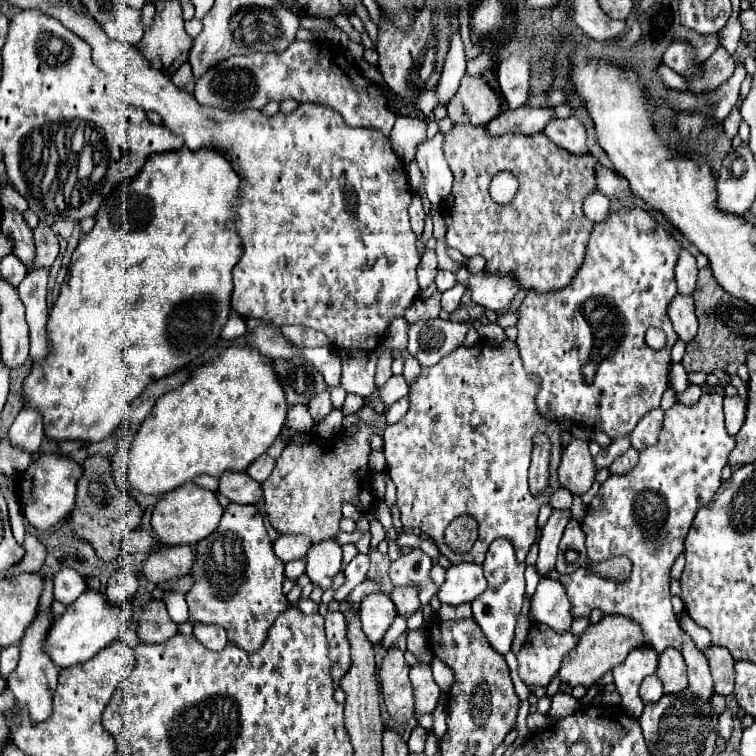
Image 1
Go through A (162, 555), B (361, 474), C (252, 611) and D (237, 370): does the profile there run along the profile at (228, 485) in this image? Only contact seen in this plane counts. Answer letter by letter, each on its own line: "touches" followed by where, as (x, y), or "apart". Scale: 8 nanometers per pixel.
A: apart
B: touches (262, 490)
C: touches (242, 504)
D: touches (231, 471)

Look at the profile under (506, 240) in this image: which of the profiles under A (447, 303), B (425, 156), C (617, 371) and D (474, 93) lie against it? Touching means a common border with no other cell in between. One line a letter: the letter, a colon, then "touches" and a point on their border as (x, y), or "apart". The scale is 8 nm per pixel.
A: apart
B: touches (449, 167)
C: touches (575, 274)
D: touches (470, 124)

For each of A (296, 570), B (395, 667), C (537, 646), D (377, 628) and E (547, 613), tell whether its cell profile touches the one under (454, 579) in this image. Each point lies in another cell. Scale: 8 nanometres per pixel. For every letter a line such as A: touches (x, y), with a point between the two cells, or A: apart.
A: apart
B: apart
C: apart
D: apart
E: apart

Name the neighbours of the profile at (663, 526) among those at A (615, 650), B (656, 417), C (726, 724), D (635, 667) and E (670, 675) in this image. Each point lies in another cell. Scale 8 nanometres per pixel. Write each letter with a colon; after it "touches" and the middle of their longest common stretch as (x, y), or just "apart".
A: touches (633, 621)
B: touches (657, 436)
C: apart
D: touches (652, 647)
E: touches (671, 646)

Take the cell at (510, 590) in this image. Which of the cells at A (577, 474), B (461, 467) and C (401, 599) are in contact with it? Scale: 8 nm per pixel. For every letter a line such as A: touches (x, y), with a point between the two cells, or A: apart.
A: apart
B: touches (510, 544)
C: apart

